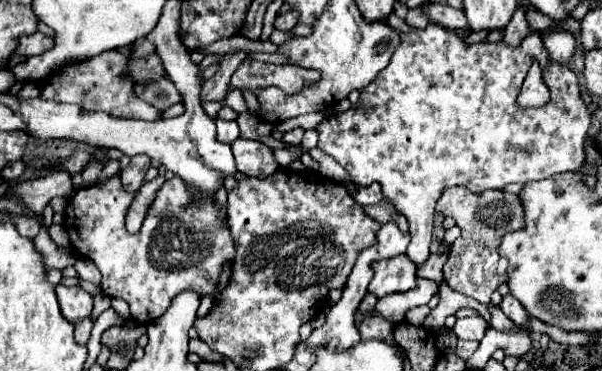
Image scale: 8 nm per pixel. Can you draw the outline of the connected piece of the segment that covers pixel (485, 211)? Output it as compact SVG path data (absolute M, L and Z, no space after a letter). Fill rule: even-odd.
M451 187L441 193L435 211L439 215L453 217L463 229L463 235L453 243L449 259L443 267L448 285L454 291L477 299L479 303L489 303L491 293L499 287L499 283L508 281L507 259L497 253L497 247L501 235L523 227L523 209L519 207L519 197L505 191L471 193L465 187Z

